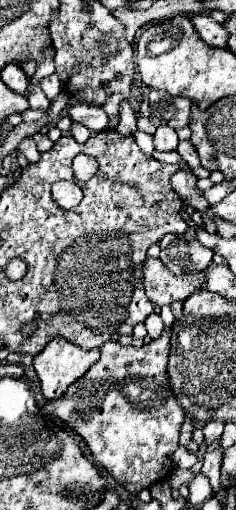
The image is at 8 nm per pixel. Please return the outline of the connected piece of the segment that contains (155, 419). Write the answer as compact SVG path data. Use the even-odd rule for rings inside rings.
M165 330L157 340L147 342L143 348L121 346L119 342L109 342L101 346L101 360L89 368L67 392L45 404L45 412L59 418L73 432L77 432L89 446L95 462L123 484L131 494L139 494L143 488L163 480L171 470L171 456L179 448L179 432L185 420L185 410L179 406L175 394L171 392L167 376L167 358L169 358L169 340L171 332Z

